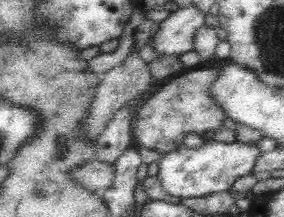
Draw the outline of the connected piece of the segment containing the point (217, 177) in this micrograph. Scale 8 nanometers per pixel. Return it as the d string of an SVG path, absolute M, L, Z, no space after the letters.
M204 138L199 146L178 144L160 153L157 158L157 178L168 194L182 197L207 196L215 192L228 192L242 176L255 173L257 160L264 152L258 142L223 142L215 138Z

